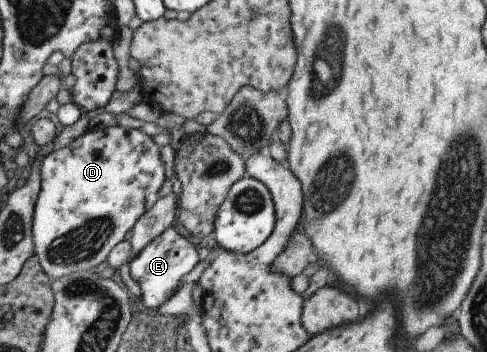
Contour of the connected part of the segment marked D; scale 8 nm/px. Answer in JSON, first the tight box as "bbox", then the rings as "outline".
{"bbox":[30,127,164,280],"outline":[[[127,127],[85,130],[68,145],[49,152],[39,165],[39,191],[30,227],[33,255],[43,273],[53,280],[103,266],[109,251],[123,241],[125,233],[158,200],[157,194],[164,177],[159,144],[140,130]]]}

